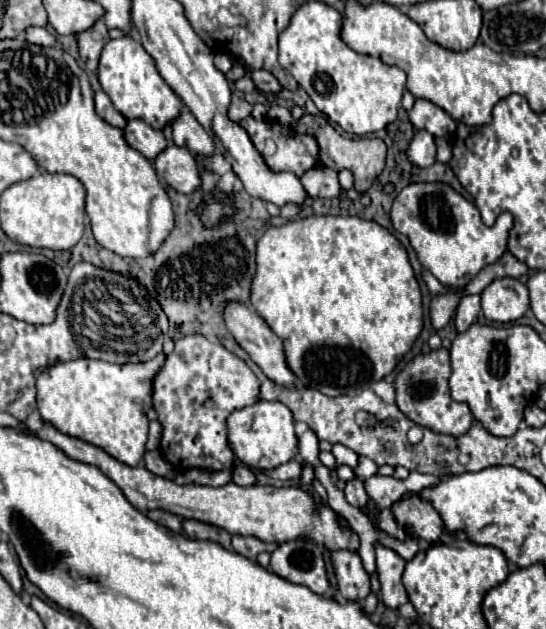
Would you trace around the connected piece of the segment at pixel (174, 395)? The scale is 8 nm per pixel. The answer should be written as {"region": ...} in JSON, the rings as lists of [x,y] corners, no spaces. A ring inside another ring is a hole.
{"region":[[[203,335],[177,339],[173,353],[167,355],[165,365],[153,377],[153,409],[163,427],[163,457],[181,469],[231,469],[235,457],[227,443],[225,419],[235,409],[253,405],[257,393],[259,381],[253,371],[223,345]]]}

